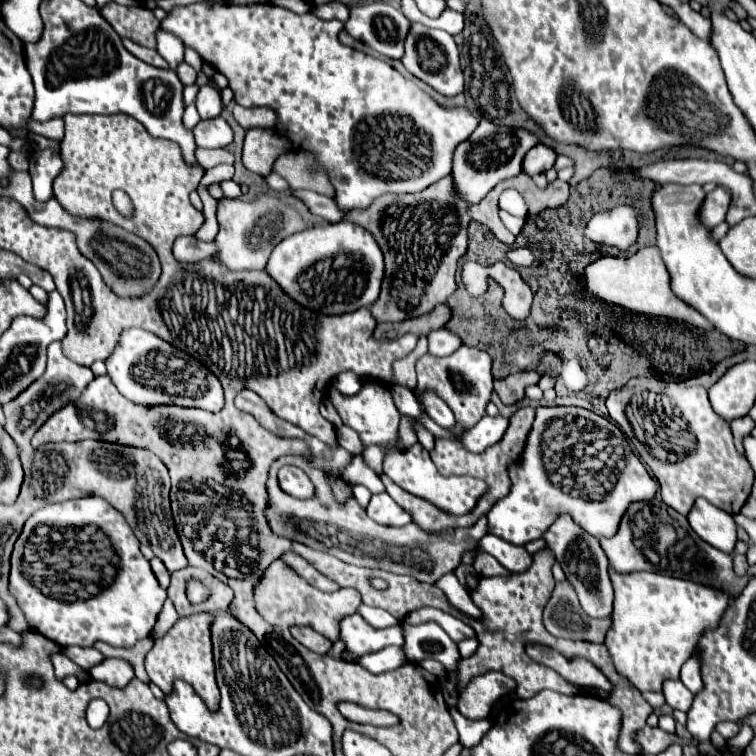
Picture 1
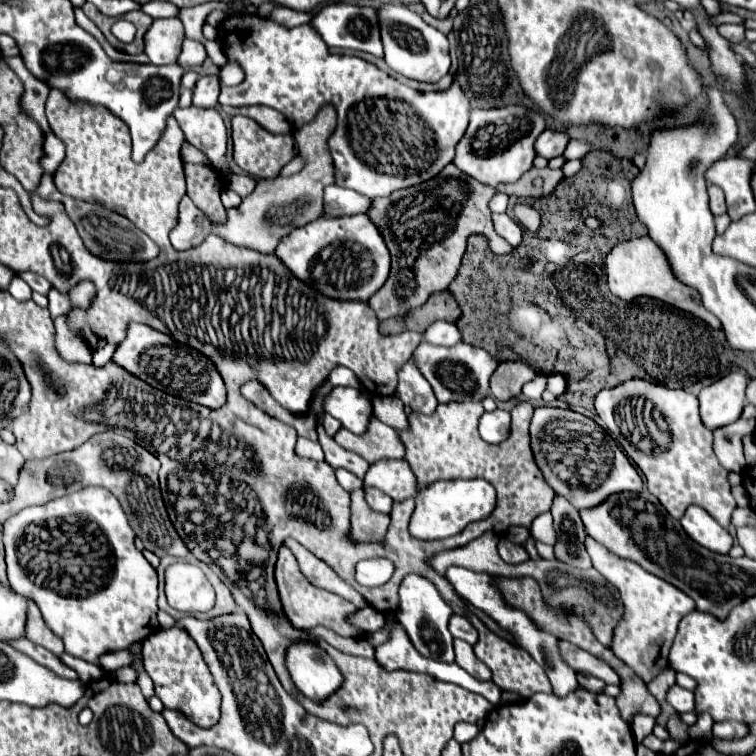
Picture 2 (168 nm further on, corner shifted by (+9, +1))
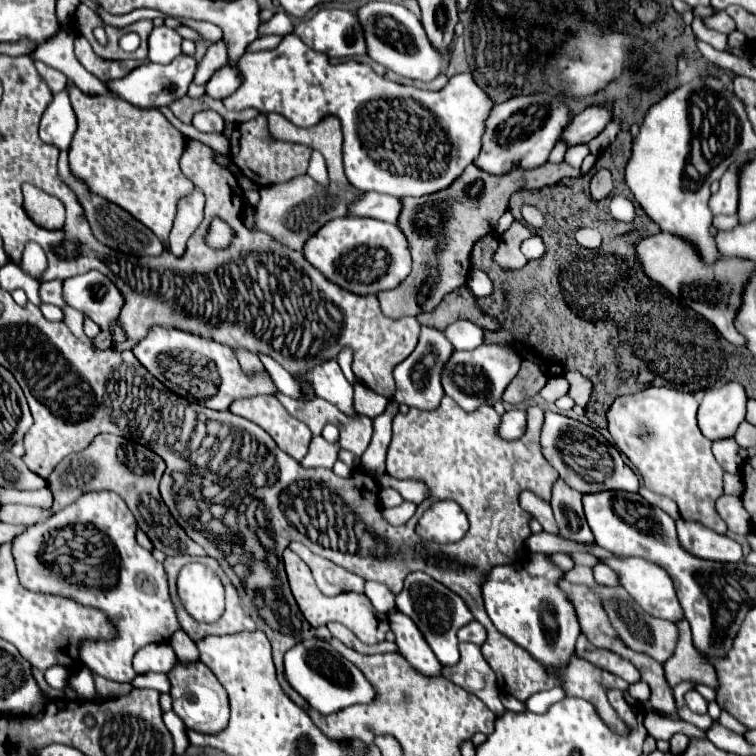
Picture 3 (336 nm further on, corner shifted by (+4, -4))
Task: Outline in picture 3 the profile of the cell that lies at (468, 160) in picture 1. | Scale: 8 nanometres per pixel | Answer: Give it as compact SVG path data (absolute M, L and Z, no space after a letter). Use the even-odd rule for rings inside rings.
M532 94L512 98L496 104L486 118L486 130L482 136L482 150L474 164L492 176L504 176L510 170L534 170L548 160L550 150L560 140L564 126L568 126L568 108L552 94Z

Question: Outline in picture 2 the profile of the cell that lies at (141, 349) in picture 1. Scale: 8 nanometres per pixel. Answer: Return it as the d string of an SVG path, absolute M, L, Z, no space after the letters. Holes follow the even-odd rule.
M131 323L125 341L121 341L113 355L113 361L145 383L163 389L165 393L173 393L175 397L185 397L189 389L189 401L195 401L209 409L217 409L225 403L227 389L219 371L215 369L215 363L209 357L203 357L203 353L195 353L195 349L191 349L189 345L179 345L167 333L159 333L149 325Z

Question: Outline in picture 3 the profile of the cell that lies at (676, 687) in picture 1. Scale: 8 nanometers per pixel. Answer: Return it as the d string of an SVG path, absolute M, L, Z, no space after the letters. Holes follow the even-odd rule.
M688 690L684 694L684 700L686 700L686 706L692 710L692 712L698 712L698 714L706 714L706 700L696 692L696 690Z

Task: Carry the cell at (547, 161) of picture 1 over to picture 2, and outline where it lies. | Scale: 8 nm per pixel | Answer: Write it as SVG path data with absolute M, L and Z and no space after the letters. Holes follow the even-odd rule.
M545 129L537 143L535 143L535 149L537 149L537 155L545 157L545 159L551 159L551 157L557 157L565 151L567 143L571 141L571 137L563 131L551 131L551 129Z

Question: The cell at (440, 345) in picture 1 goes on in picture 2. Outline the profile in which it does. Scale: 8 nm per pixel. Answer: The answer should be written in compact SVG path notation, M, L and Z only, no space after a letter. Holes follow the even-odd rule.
M435 321L427 331L425 331L425 341L433 343L433 345L457 345L461 341L461 331L457 329L455 323L449 321Z

